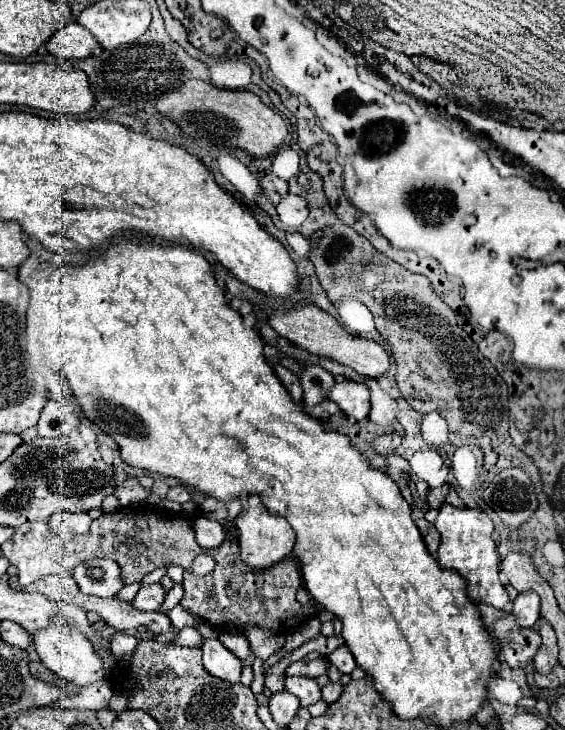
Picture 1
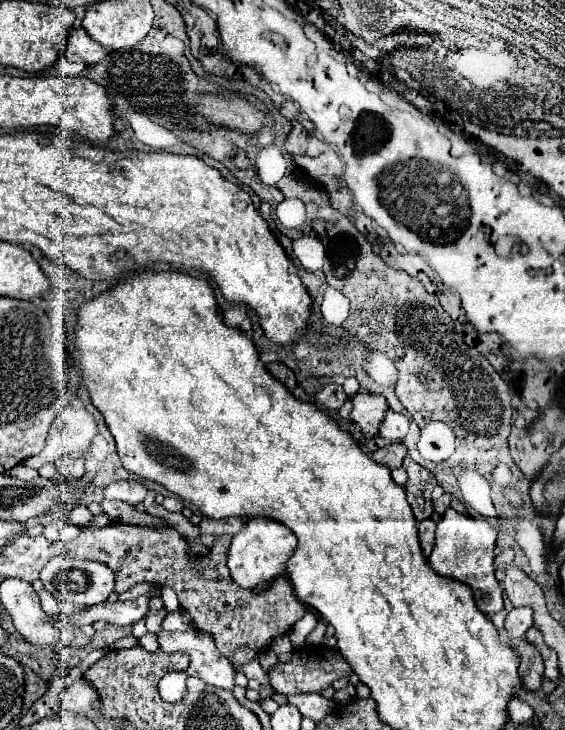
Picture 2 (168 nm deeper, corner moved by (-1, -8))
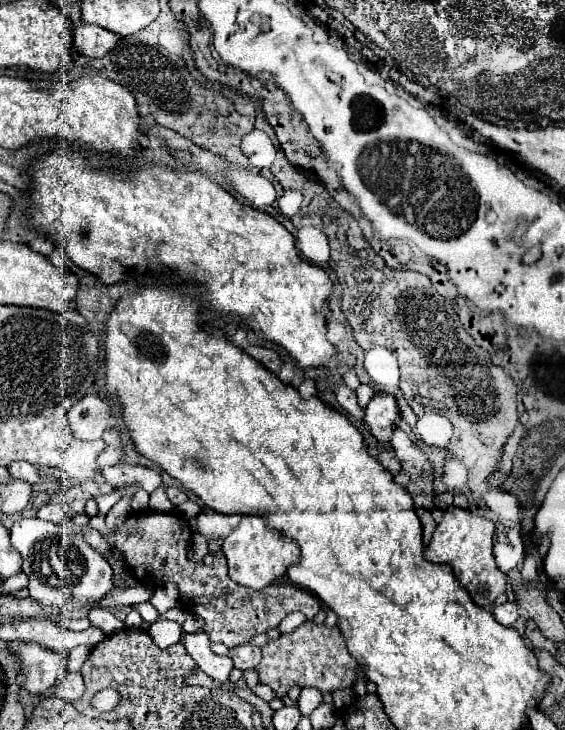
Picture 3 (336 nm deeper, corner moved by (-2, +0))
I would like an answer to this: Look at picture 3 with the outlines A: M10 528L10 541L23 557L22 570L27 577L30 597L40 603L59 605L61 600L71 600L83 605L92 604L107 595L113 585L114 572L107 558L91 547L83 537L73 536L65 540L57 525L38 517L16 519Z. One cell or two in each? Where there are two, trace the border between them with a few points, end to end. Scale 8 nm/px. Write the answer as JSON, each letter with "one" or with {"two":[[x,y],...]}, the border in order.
{"A":"one"}

